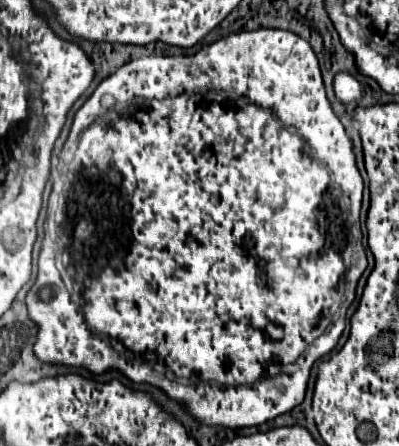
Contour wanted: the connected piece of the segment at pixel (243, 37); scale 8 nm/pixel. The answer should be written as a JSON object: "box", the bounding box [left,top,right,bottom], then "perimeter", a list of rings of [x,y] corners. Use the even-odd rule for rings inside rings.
{"box":[27,29,367,427],"perimeter":[[[257,29],[257,31],[243,31],[243,33],[235,33],[235,35],[223,37],[223,39],[215,41],[213,45],[205,47],[203,51],[199,51],[199,53],[195,53],[195,55],[161,55],[161,57],[151,55],[151,57],[141,57],[141,59],[129,61],[129,63],[125,63],[123,67],[119,67],[117,73],[113,73],[111,77],[105,77],[103,83],[93,91],[93,95],[91,95],[91,97],[85,101],[85,105],[77,111],[77,115],[75,115],[75,119],[73,119],[71,133],[79,133],[79,147],[77,147],[77,153],[75,150],[70,162],[62,161],[59,158],[59,164],[55,168],[52,167],[51,162],[50,174],[50,178],[52,178],[53,182],[51,193],[58,194],[58,192],[61,191],[62,194],[64,191],[68,191],[69,193],[69,199],[67,199],[67,219],[65,219],[65,223],[63,223],[63,233],[65,233],[67,239],[69,239],[67,249],[69,249],[69,255],[71,255],[71,262],[67,268],[66,266],[59,266],[59,268],[61,268],[61,275],[59,275],[59,269],[57,269],[57,265],[55,265],[55,255],[53,255],[53,241],[51,241],[49,237],[45,237],[45,241],[43,241],[43,251],[41,251],[41,255],[39,255],[39,273],[37,273],[35,285],[33,285],[31,291],[27,293],[29,315],[31,315],[31,319],[39,325],[39,335],[37,335],[37,343],[35,343],[35,355],[37,355],[41,361],[45,361],[45,363],[65,363],[65,365],[73,365],[73,367],[87,367],[87,369],[93,371],[93,373],[103,373],[105,369],[111,369],[111,367],[113,367],[113,369],[119,369],[119,371],[123,371],[129,379],[133,379],[133,381],[137,381],[137,383],[143,383],[143,381],[145,381],[145,383],[151,383],[151,385],[163,389],[169,397],[173,397],[173,399],[177,399],[177,401],[189,405],[191,413],[193,413],[199,421],[205,421],[207,425],[253,427],[253,425],[261,425],[261,423],[265,423],[265,421],[269,421],[269,419],[273,419],[273,417],[277,417],[277,415],[281,415],[281,413],[287,413],[287,411],[291,411],[295,405],[299,405],[299,403],[303,401],[303,397],[305,397],[305,389],[307,389],[307,379],[309,379],[309,369],[311,369],[311,365],[313,365],[321,355],[329,353],[329,351],[335,347],[335,343],[337,343],[337,339],[341,337],[341,333],[343,333],[343,327],[345,327],[345,311],[347,311],[347,307],[351,305],[351,301],[353,301],[353,297],[355,297],[355,285],[357,285],[361,273],[363,273],[365,267],[367,267],[367,261],[365,261],[365,259],[355,259],[355,265],[351,267],[353,245],[361,239],[359,211],[361,211],[361,197],[363,197],[363,179],[361,179],[361,175],[359,175],[359,171],[357,171],[357,165],[355,165],[355,155],[353,155],[351,139],[347,137],[347,133],[345,133],[341,121],[337,119],[337,115],[335,115],[333,109],[331,109],[331,103],[329,103],[327,97],[325,97],[325,89],[323,89],[323,81],[321,81],[321,71],[319,71],[319,61],[317,61],[315,51],[311,49],[311,45],[309,45],[303,37],[299,37],[297,33],[293,33],[293,31],[285,31],[285,29]],[[75,273],[77,273],[77,279],[83,281],[83,289],[85,289],[85,291],[83,291],[85,301],[87,301],[87,303],[85,303],[85,317],[83,317],[83,311],[81,311],[81,307],[79,307],[81,303],[79,303],[79,299],[75,297],[75,295],[79,295],[79,293],[73,293],[73,290],[76,290],[79,286],[75,279]],[[119,355],[123,355],[125,359],[131,359],[131,363],[137,363],[137,359],[139,359],[141,363],[155,363],[155,367],[159,367],[159,371],[171,371],[171,373],[175,373],[175,375],[171,375],[171,373],[157,373],[157,369],[153,369],[153,367],[149,367],[149,365],[127,365],[127,363],[119,363]]]}

